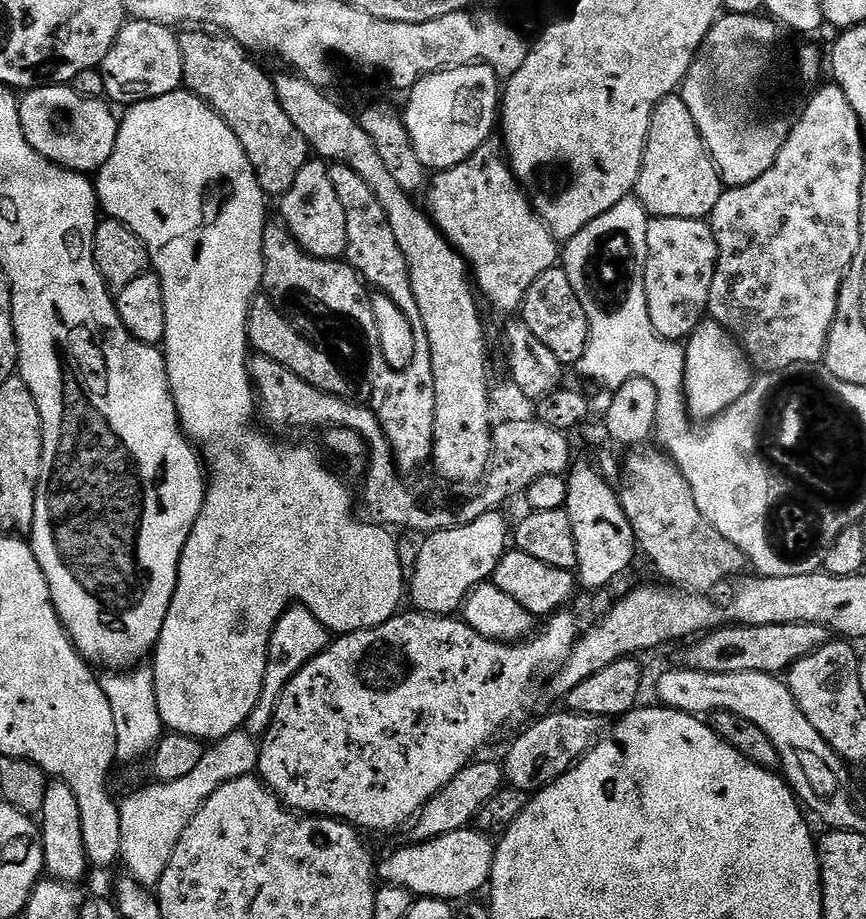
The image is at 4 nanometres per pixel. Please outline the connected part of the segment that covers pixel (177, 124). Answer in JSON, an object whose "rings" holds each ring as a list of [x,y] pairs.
{"rings":[[[177,90],[162,98],[133,104],[125,112],[128,113],[120,120],[114,154],[110,154],[108,161],[100,167],[99,172],[95,173],[96,198],[99,207],[103,211],[105,208],[108,211],[105,213],[111,219],[122,222],[148,247],[150,268],[162,282],[162,298],[166,302],[166,334],[162,351],[168,371],[168,385],[176,403],[180,427],[184,429],[189,441],[202,449],[208,475],[204,505],[198,514],[198,522],[194,522],[194,530],[180,555],[180,573],[174,598],[162,622],[162,634],[156,643],[154,659],[150,667],[154,674],[158,714],[165,729],[177,736],[189,736],[201,742],[215,742],[226,738],[231,732],[241,731],[247,725],[250,714],[262,694],[270,638],[274,634],[274,626],[284,612],[295,604],[308,608],[314,614],[314,618],[318,618],[318,622],[322,622],[322,626],[332,634],[347,634],[360,632],[364,628],[376,628],[401,611],[400,599],[403,596],[405,599],[406,596],[406,577],[402,562],[398,558],[397,537],[392,537],[387,527],[375,522],[363,524],[362,521],[356,520],[355,514],[352,513],[351,490],[320,461],[320,456],[314,449],[295,448],[292,444],[275,444],[263,427],[260,429],[252,425],[252,419],[255,421],[258,416],[258,401],[250,371],[248,312],[252,308],[252,299],[261,291],[264,282],[262,234],[266,223],[264,217],[266,197],[264,191],[260,189],[256,172],[252,169],[252,163],[242,142],[238,142],[234,130],[226,126],[226,122],[205,100],[187,90]]]}

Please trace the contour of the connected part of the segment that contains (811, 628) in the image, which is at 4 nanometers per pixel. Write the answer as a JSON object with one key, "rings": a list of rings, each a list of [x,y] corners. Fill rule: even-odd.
{"rings":[[[790,622],[774,626],[750,626],[733,623],[731,626],[714,628],[711,632],[701,635],[695,641],[697,644],[689,650],[686,664],[694,670],[710,674],[761,672],[775,676],[787,673],[794,662],[806,658],[806,654],[817,652],[829,639],[829,629],[818,624]]]}

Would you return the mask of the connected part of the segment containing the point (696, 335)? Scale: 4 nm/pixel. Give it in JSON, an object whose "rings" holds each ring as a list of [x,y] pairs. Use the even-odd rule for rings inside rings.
{"rings":[[[705,318],[688,337],[684,348],[684,398],[688,402],[691,419],[707,422],[721,416],[731,404],[738,402],[738,398],[742,398],[752,389],[753,379],[752,361],[748,359],[740,343],[717,320]]]}

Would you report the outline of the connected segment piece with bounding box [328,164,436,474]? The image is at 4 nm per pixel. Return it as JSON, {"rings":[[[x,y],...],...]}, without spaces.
{"rings":[[[332,164],[328,169],[330,182],[334,182],[334,190],[338,194],[338,202],[342,202],[342,210],[346,210],[346,238],[348,251],[346,263],[358,275],[365,285],[376,287],[381,296],[390,298],[414,330],[414,362],[399,372],[389,364],[380,368],[380,376],[370,381],[372,387],[372,413],[378,418],[382,430],[392,447],[396,467],[401,473],[409,474],[419,464],[427,465],[432,459],[432,443],[434,442],[434,369],[430,367],[430,342],[426,342],[426,326],[422,326],[422,314],[414,302],[414,290],[410,290],[410,274],[406,266],[406,258],[402,250],[398,250],[398,242],[394,242],[394,233],[390,230],[390,222],[370,186],[350,170],[345,164]]]}

